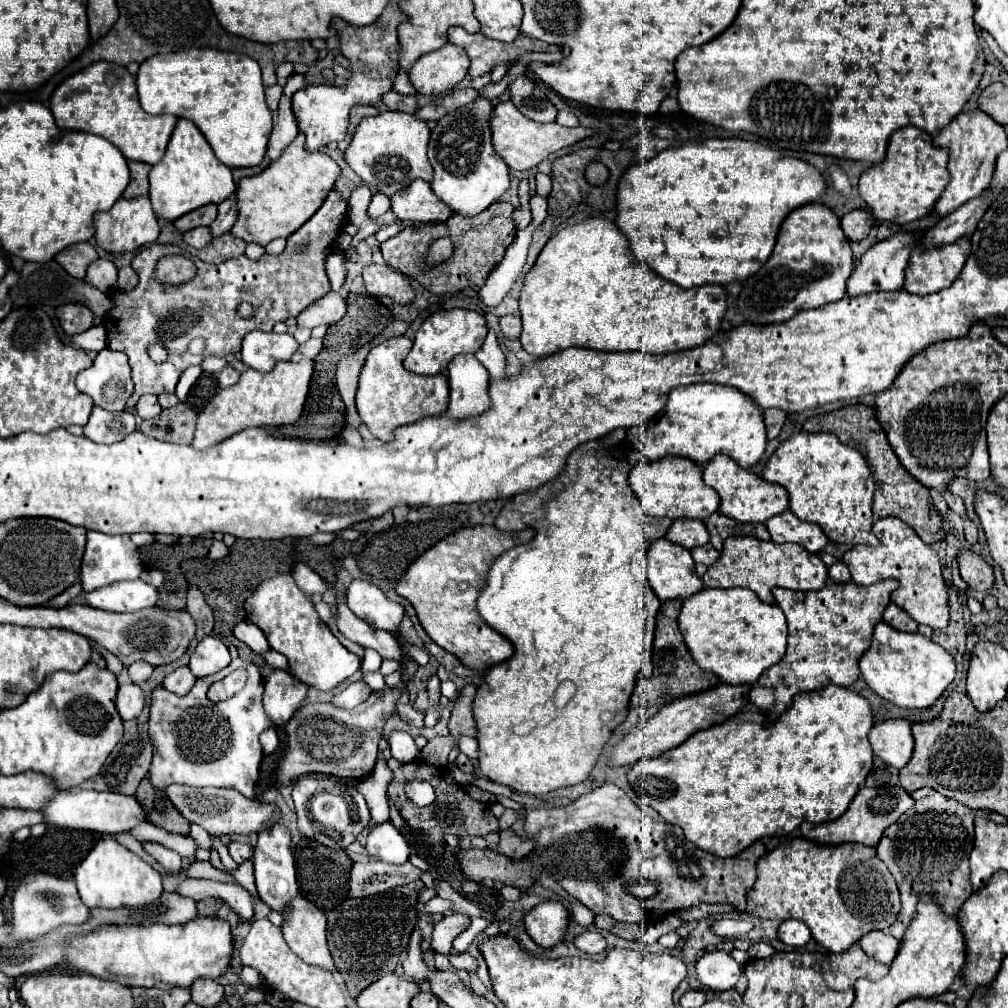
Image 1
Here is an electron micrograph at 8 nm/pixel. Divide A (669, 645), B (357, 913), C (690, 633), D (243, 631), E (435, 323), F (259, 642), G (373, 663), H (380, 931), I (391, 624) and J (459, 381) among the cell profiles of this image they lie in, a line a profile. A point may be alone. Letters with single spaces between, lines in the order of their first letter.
A
B H
C
D F
E
G
I
J

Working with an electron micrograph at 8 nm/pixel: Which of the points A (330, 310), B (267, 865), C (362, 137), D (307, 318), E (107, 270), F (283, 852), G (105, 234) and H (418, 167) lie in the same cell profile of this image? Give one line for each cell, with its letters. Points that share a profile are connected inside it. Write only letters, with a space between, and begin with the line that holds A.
A D
B F
C H
E
G

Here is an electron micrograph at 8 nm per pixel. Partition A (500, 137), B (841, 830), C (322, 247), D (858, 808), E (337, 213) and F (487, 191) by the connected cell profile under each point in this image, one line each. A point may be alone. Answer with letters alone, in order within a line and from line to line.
A
B D
C E
F

